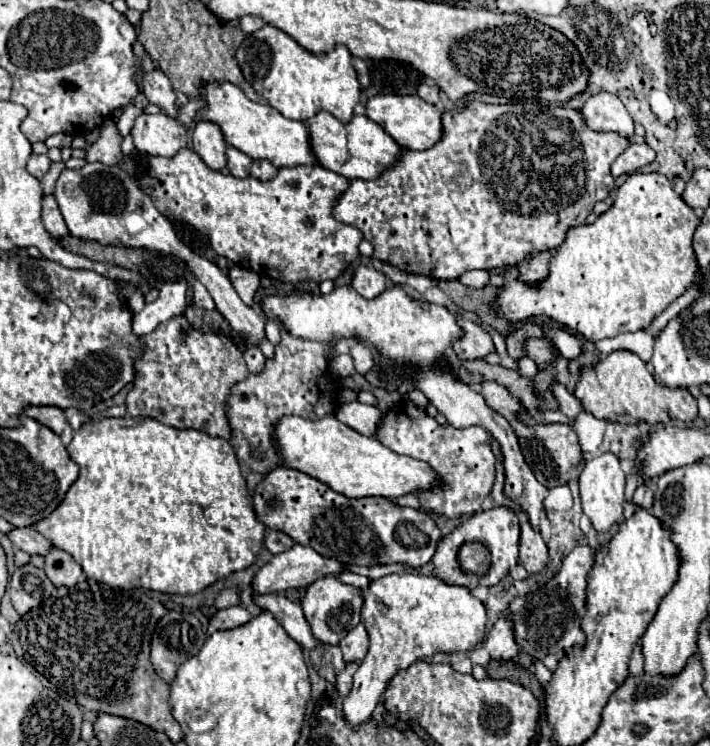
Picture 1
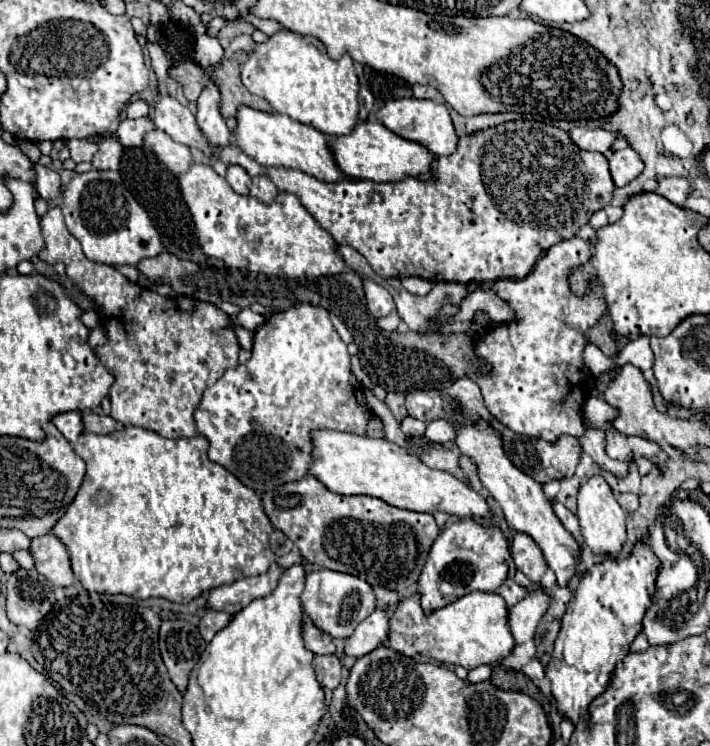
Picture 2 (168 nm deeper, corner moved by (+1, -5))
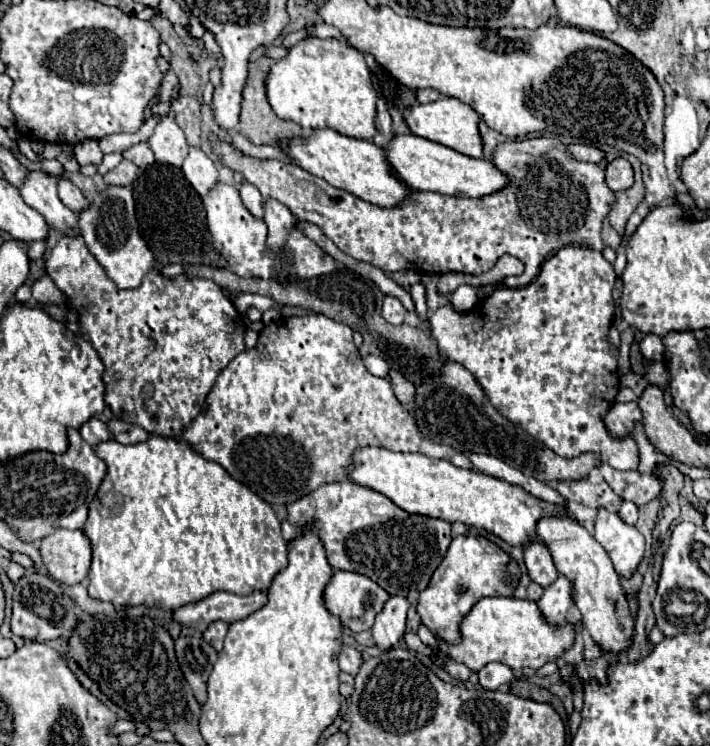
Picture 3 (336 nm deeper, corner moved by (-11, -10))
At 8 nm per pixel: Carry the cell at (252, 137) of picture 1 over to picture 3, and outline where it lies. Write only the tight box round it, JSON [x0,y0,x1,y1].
[278,127,410,207]

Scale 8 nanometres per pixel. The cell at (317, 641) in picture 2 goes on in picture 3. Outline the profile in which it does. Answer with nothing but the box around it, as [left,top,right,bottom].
[338,645,362,675]

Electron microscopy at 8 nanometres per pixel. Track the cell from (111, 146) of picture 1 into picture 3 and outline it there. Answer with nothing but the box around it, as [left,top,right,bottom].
[104,161,138,185]

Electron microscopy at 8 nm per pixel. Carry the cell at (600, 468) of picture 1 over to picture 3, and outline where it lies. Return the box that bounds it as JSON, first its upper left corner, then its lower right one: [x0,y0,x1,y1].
[594,507,644,575]

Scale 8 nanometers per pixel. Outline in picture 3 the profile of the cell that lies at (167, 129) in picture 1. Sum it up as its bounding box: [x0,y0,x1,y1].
[182,147,218,195]

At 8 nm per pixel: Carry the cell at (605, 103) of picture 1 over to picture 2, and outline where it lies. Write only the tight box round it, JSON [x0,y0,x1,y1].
[568,128,616,152]

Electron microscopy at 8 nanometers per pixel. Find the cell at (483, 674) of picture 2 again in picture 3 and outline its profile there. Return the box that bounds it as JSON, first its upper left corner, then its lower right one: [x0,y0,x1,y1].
[478,663,514,689]

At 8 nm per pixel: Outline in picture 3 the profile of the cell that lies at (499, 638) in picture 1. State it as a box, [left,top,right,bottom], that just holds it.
[538,575,574,625]

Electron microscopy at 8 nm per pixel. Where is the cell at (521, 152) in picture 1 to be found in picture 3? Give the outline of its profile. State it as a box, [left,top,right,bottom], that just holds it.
[208,137,616,287]

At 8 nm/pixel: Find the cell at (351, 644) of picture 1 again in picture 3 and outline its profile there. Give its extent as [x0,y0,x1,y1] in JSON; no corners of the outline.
[372,597,408,651]

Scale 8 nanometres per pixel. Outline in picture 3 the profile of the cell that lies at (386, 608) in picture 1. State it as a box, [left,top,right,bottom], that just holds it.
[436,597,574,671]

